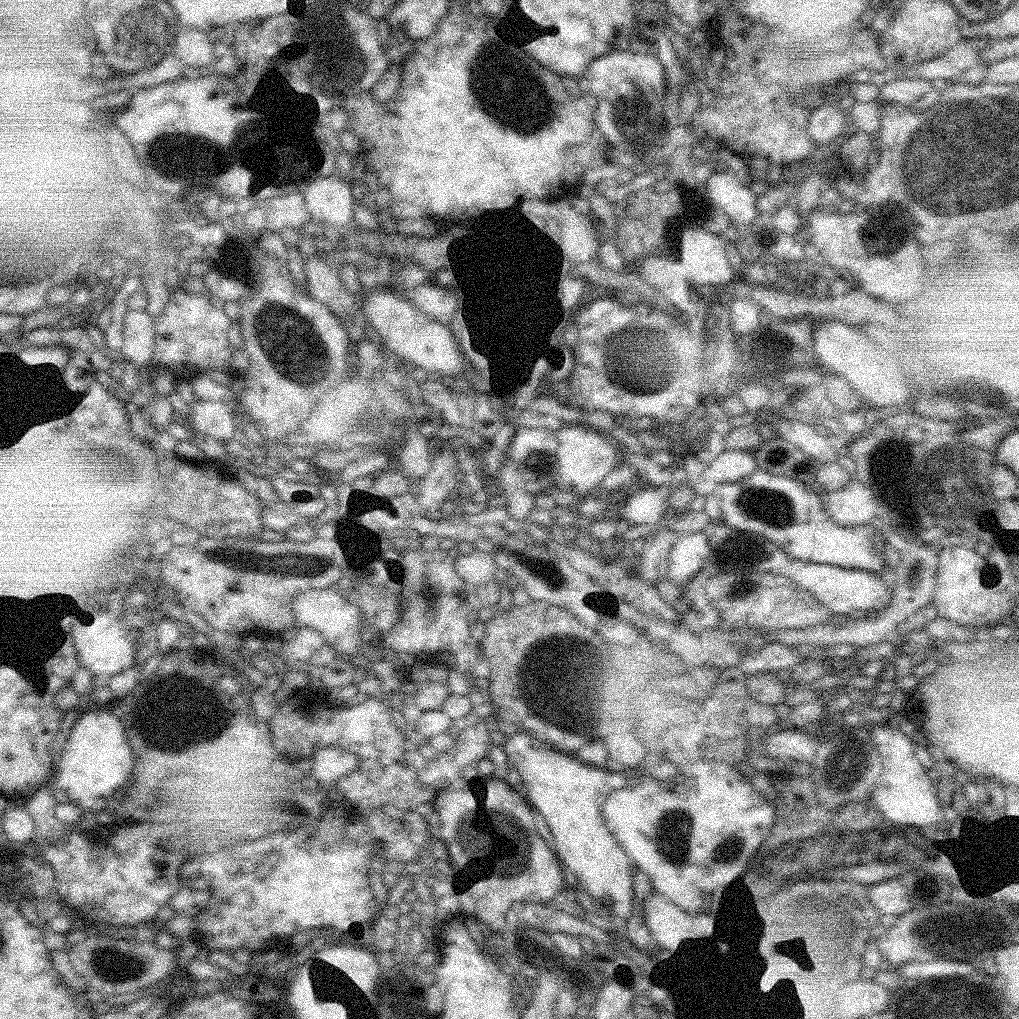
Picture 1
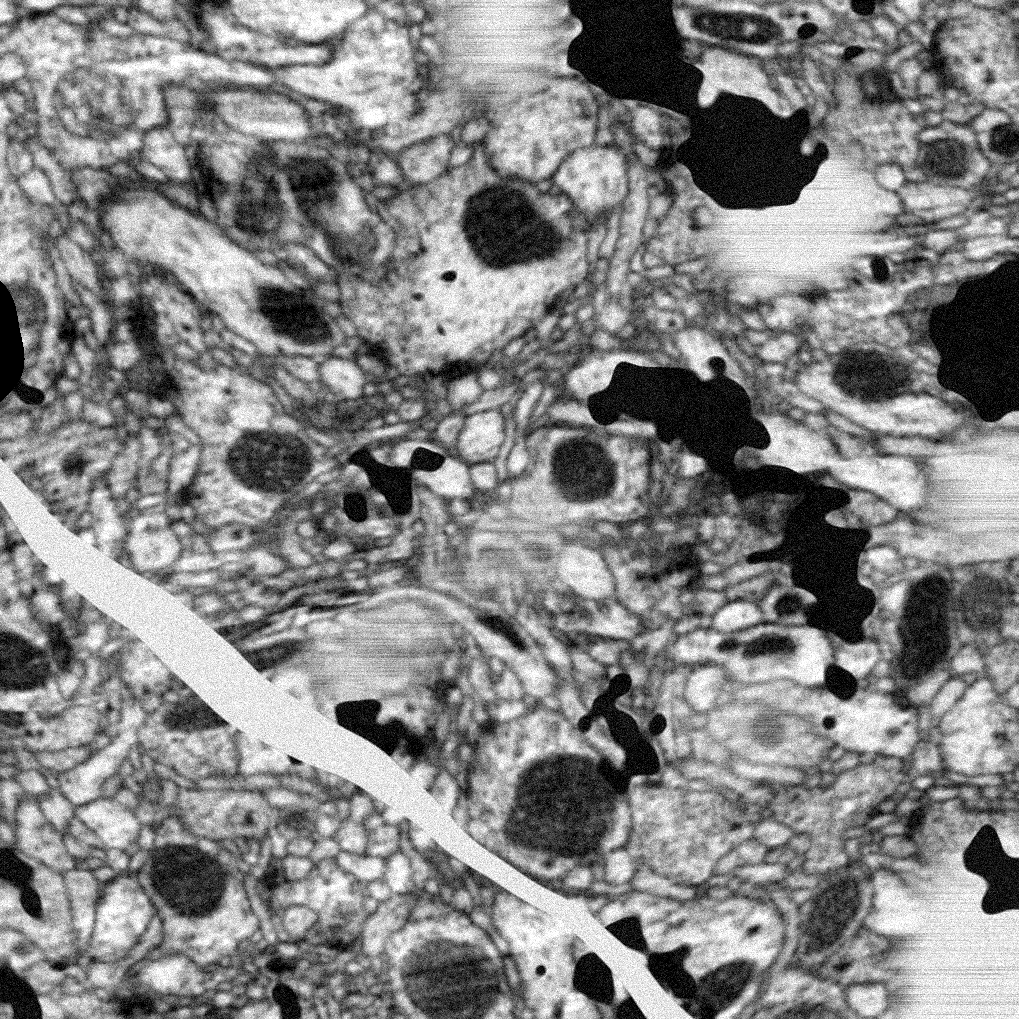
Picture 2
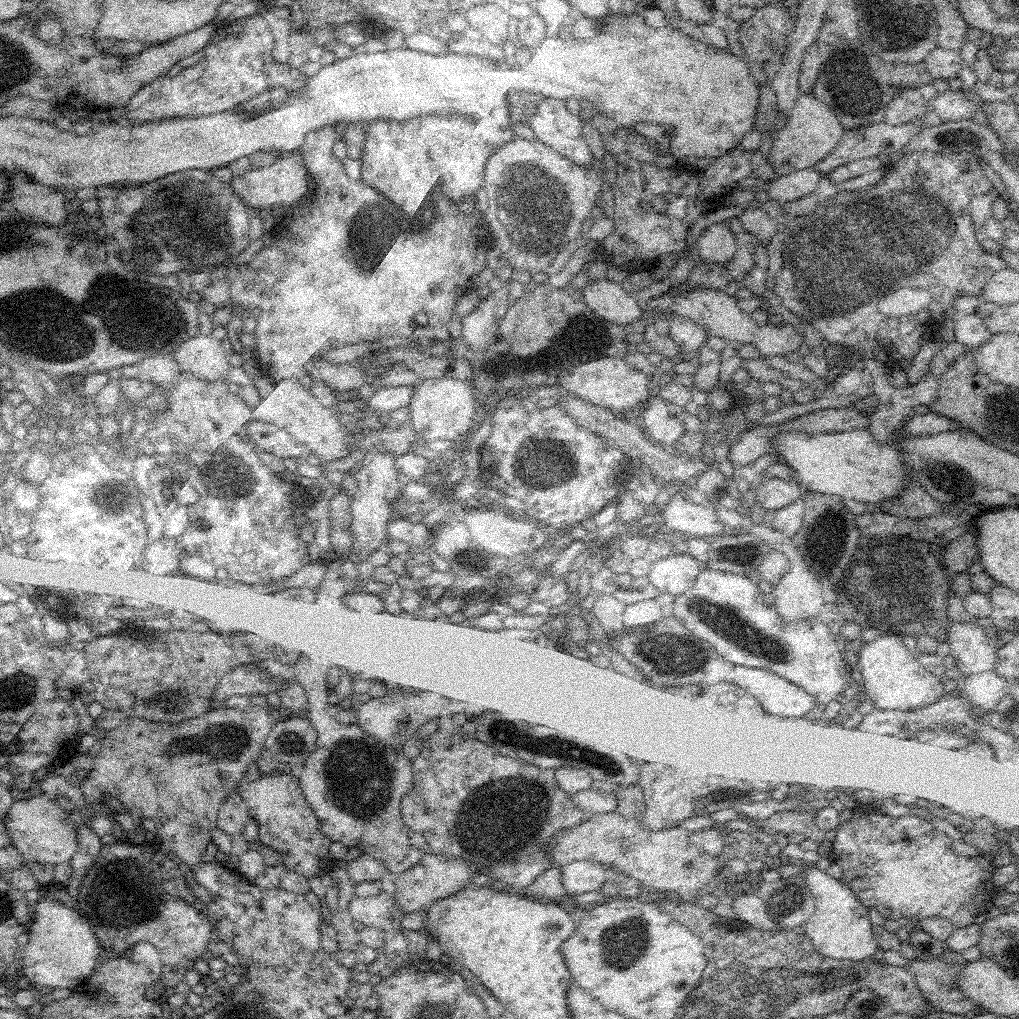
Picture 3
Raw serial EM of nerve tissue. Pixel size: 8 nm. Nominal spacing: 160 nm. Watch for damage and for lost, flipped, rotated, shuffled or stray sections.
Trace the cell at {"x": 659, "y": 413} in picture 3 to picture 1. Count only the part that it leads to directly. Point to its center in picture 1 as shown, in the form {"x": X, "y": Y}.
{"x": 744, "y": 316}

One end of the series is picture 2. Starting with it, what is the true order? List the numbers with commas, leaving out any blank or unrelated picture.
2, 1, 3

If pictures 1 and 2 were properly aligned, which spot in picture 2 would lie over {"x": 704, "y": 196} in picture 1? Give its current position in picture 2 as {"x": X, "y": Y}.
{"x": 659, "y": 325}

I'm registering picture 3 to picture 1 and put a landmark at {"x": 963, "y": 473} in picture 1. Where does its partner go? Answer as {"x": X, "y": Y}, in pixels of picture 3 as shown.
{"x": 906, "y": 563}

